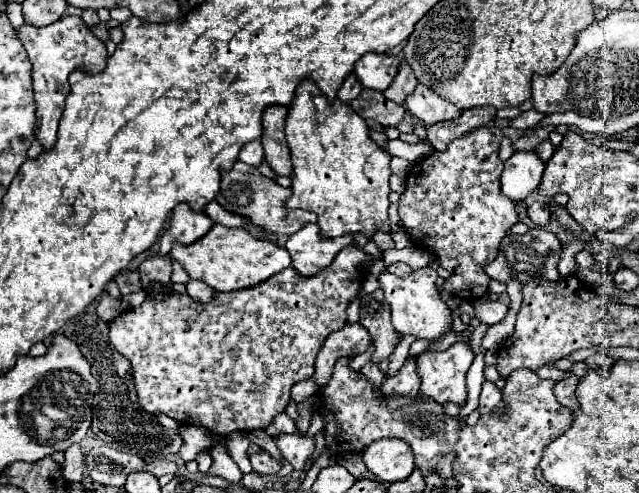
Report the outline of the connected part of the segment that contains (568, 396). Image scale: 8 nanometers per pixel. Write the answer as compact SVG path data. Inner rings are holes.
M567 372L567 378L561 380L561 382L557 382L557 386L555 386L555 398L557 398L557 402L561 406L569 408L571 412L579 408L575 390L577 390L577 378L571 372Z

